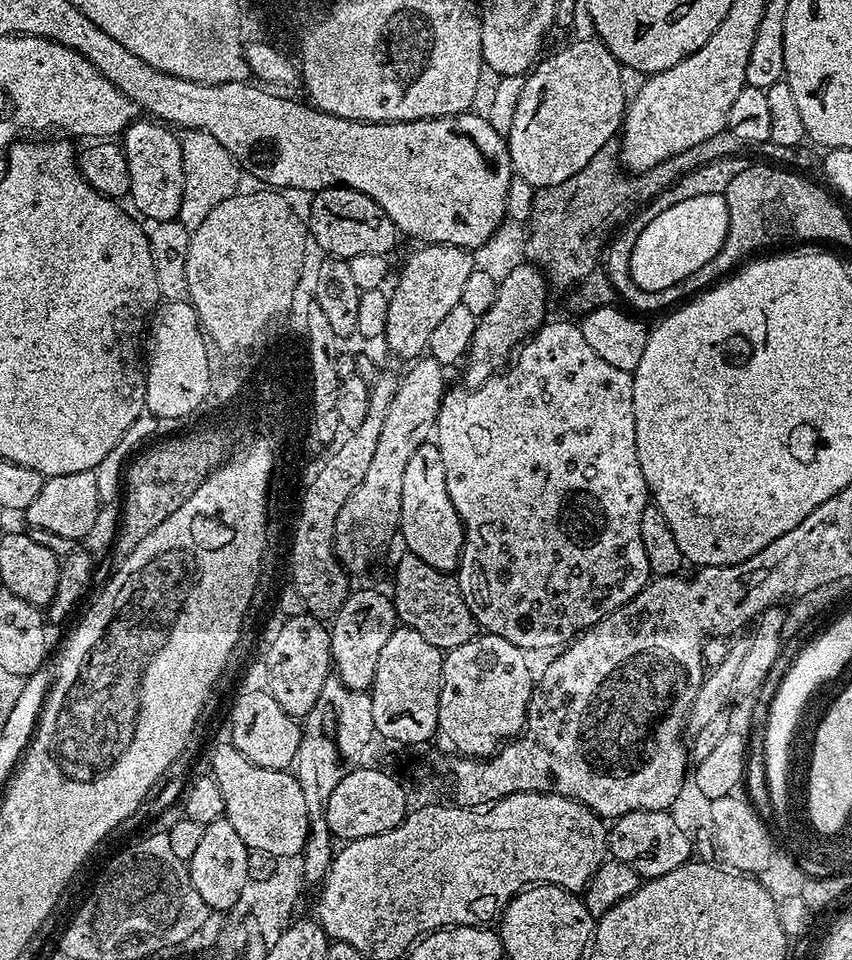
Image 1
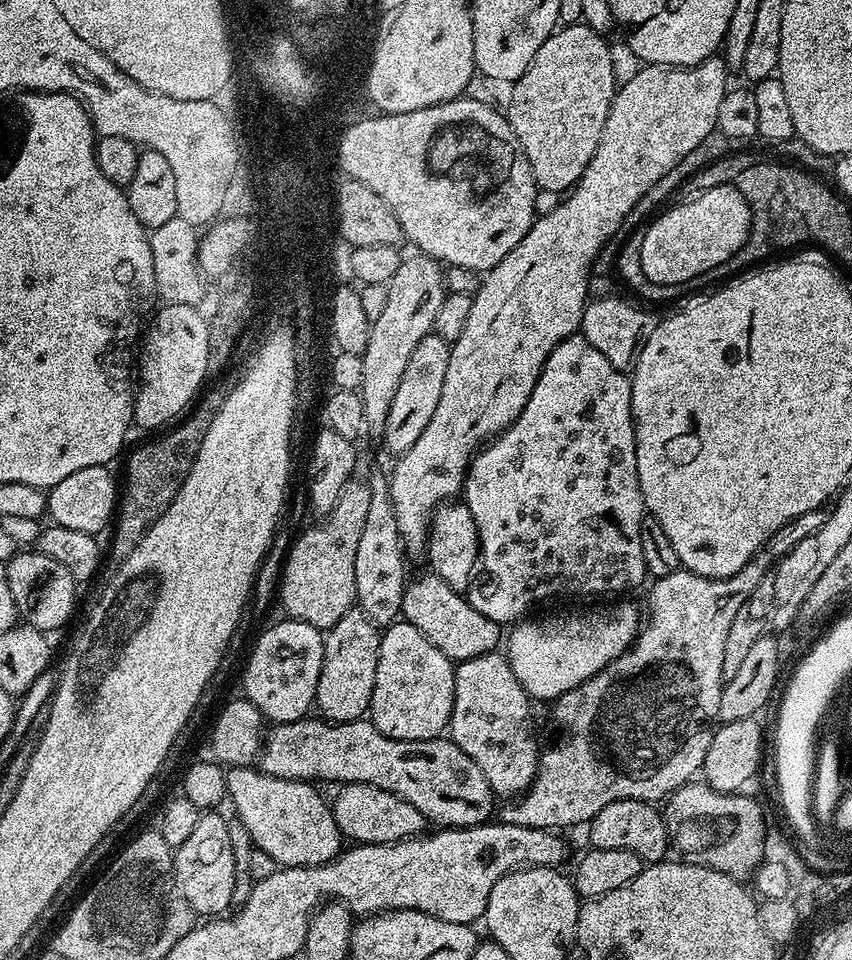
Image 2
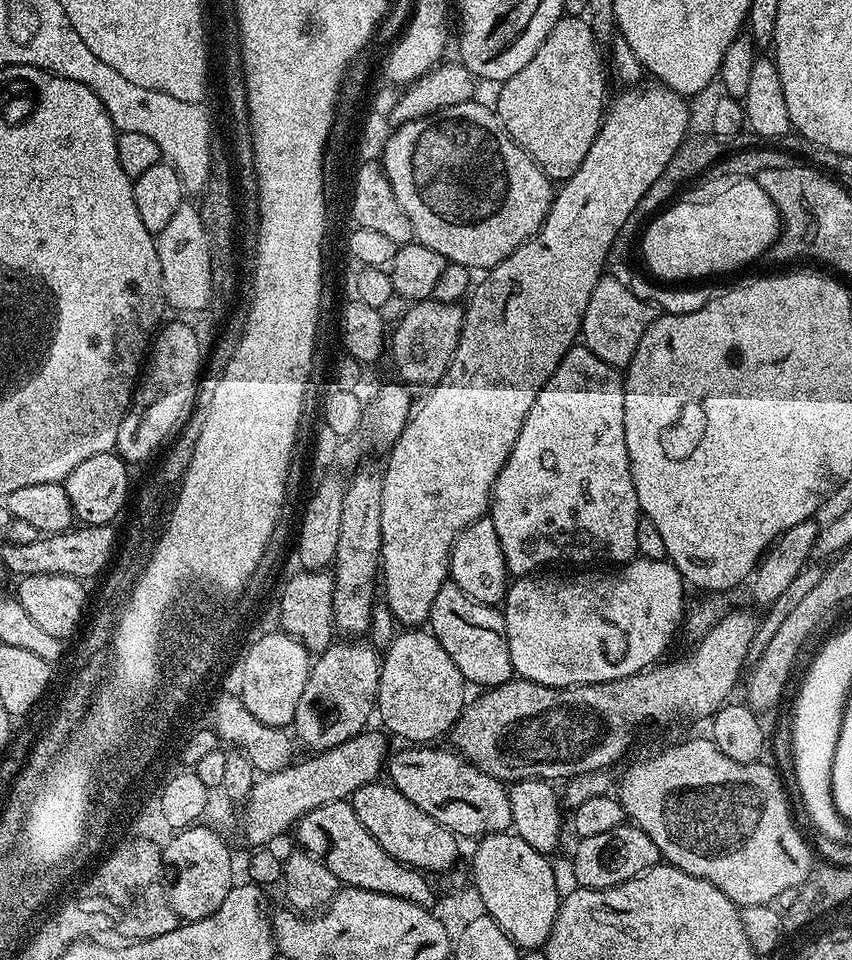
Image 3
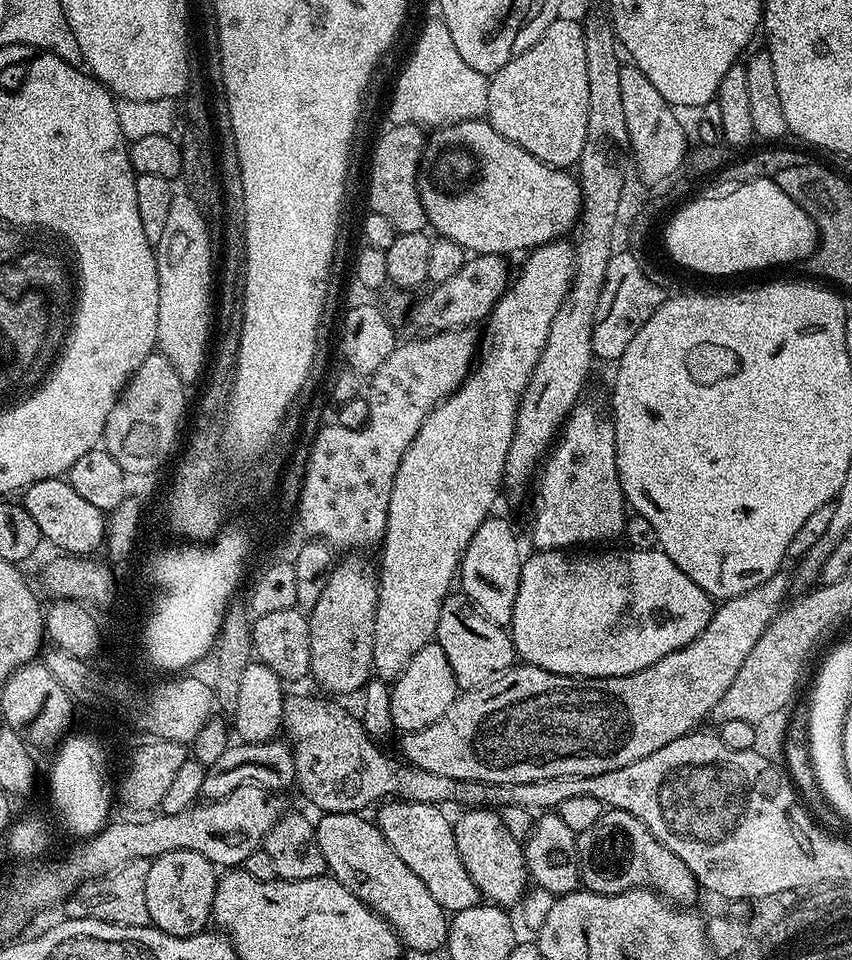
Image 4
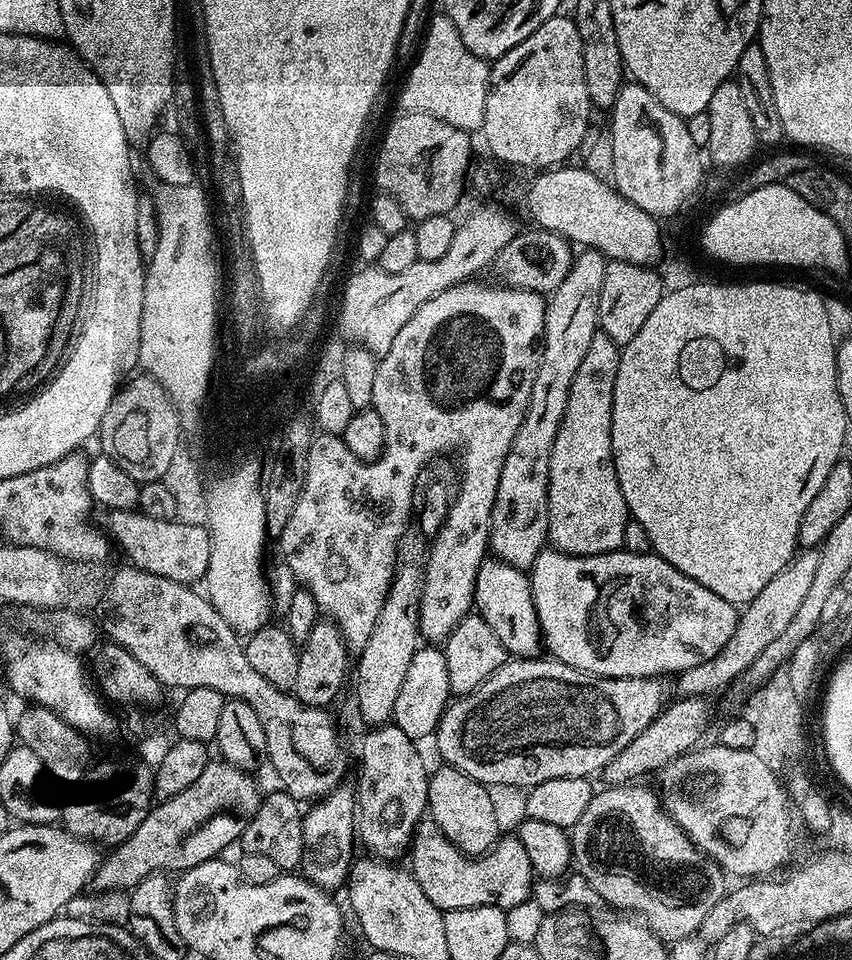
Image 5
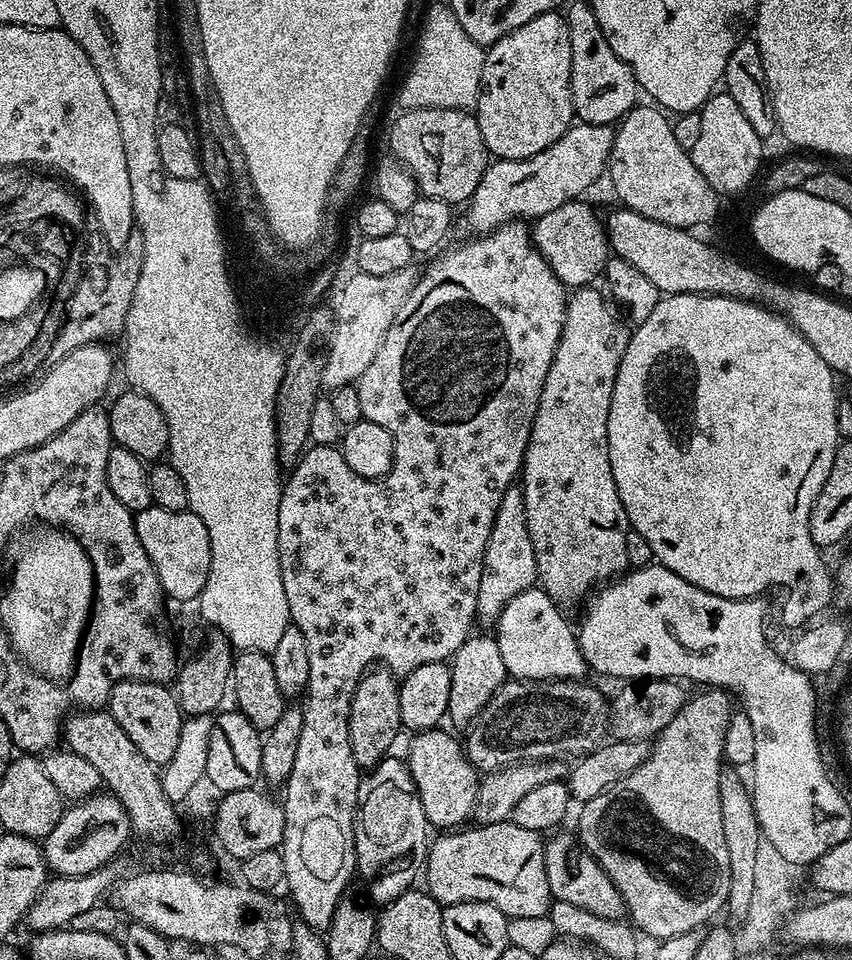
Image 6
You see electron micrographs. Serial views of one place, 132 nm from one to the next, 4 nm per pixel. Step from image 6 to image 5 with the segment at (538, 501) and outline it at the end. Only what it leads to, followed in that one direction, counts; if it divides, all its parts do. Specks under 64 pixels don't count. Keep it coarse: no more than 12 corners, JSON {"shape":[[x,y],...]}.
{"shape":[[621,345],[574,374],[548,475],[548,539],[619,552],[630,519],[612,461]]}

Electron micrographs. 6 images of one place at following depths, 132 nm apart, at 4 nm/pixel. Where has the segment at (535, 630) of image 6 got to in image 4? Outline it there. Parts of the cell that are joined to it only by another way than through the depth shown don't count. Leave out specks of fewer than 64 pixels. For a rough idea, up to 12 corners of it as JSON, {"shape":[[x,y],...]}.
{"shape":[[497,514],[474,530],[458,569],[463,595],[511,625],[520,544]]}

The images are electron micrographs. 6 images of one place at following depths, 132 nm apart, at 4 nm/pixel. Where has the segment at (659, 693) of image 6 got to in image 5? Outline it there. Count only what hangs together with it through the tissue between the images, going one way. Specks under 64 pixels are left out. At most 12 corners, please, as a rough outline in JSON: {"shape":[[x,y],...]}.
{"shape":[[804,550],[739,613],[732,641],[679,673],[679,695],[739,681],[794,622],[818,571]]}

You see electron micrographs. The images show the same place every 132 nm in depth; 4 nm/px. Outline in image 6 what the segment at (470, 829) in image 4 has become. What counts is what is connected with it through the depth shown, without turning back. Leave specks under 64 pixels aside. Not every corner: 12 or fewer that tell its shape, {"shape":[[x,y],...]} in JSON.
{"shape":[[437,726],[415,733],[406,763],[429,825],[475,813],[482,776]]}

